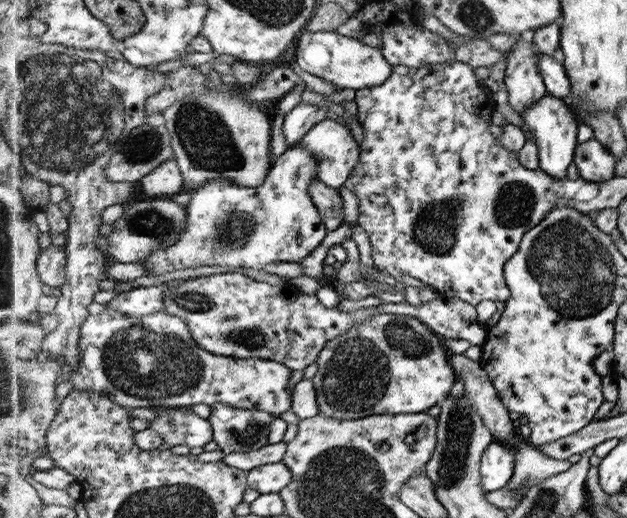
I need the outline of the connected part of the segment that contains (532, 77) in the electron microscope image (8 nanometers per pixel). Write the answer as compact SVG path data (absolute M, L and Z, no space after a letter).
M517 39L515 47L507 53L507 67L505 70L504 84L508 89L508 104L522 116L523 112L530 108L535 102L547 95L545 82L537 69L537 58L542 55L533 49L532 41L524 42Z

